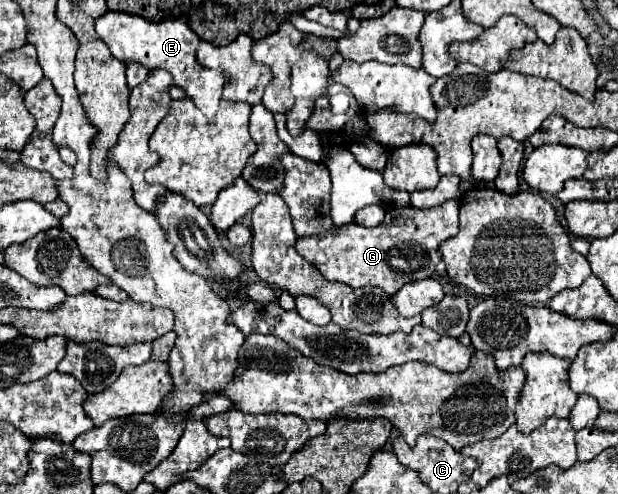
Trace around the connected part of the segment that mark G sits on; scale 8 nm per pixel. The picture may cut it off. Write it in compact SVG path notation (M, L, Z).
M448 200L430 210L404 206L390 210L380 226L364 228L356 222L336 226L328 234L302 236L296 250L312 262L326 280L344 282L352 288L378 286L388 296L396 294L406 282L430 278L436 264L442 260L438 248L444 240L458 234L458 202Z

